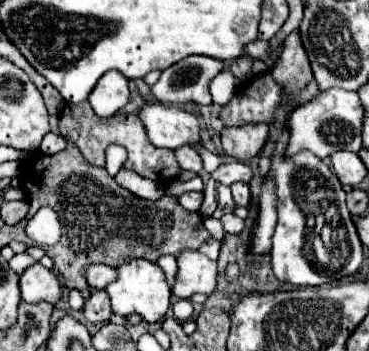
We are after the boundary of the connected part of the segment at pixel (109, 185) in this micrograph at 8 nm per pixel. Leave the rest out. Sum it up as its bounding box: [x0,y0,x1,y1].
[25,142,211,302]

